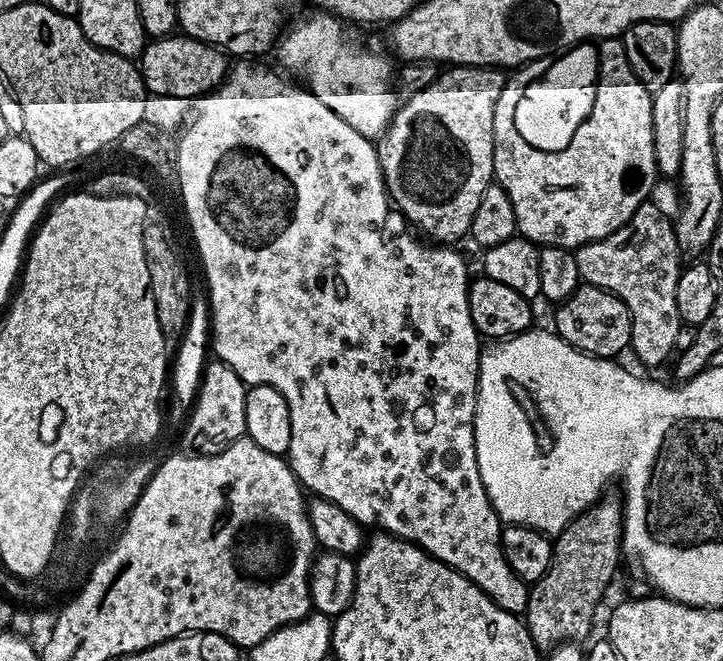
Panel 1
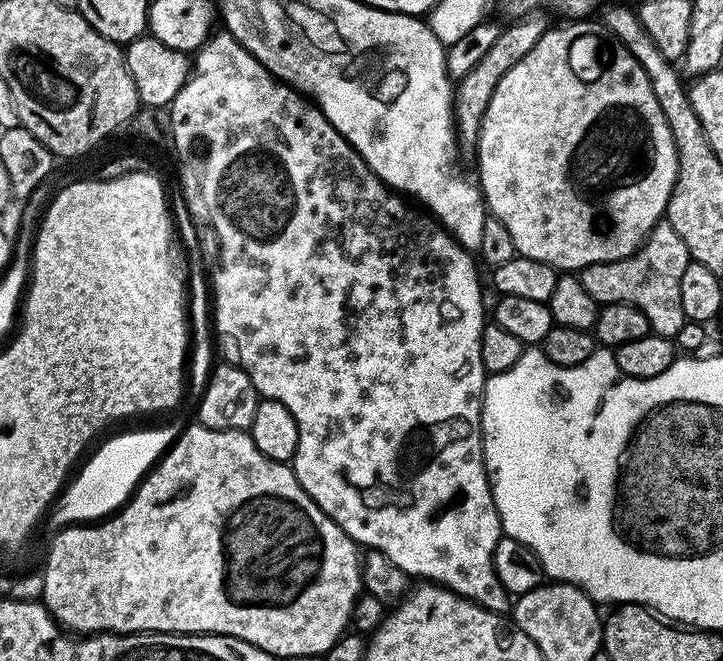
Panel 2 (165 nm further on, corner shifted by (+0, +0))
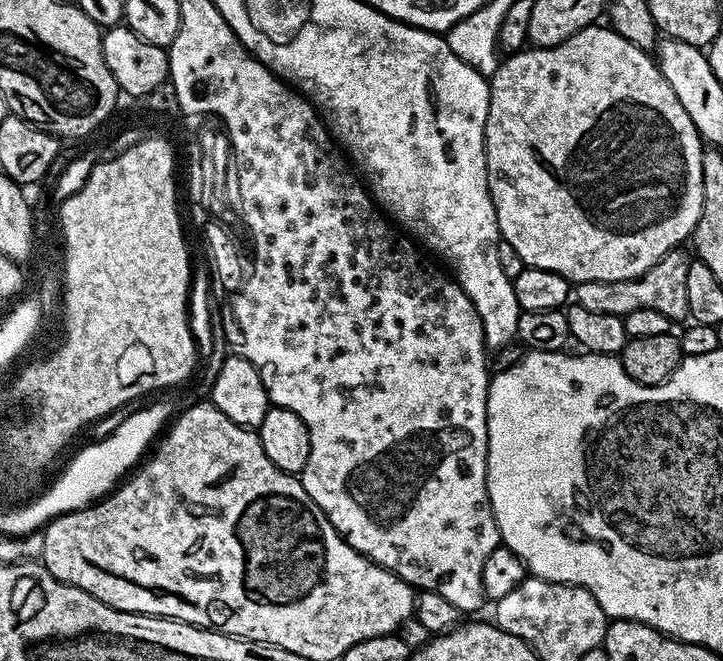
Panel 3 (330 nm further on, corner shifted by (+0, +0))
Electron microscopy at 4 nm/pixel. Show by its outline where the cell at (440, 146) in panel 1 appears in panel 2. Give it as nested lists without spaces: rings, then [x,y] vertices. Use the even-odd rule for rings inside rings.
[[[543,11],[530,12],[527,16],[521,17],[512,25],[501,27],[500,34],[494,46],[490,48],[490,54],[486,54],[486,58],[482,58],[482,62],[478,62],[478,66],[474,66],[474,70],[470,70],[470,74],[466,74],[454,88],[454,115],[456,118],[456,131],[458,140],[461,145],[475,145],[480,138],[480,119],[486,114],[486,106],[490,106],[490,98],[494,94],[494,90],[498,86],[498,82],[502,82],[502,78],[506,78],[506,74],[514,66],[518,66],[518,62],[522,62],[522,58],[526,58],[526,54],[530,54],[530,50],[534,50],[539,46],[544,35],[550,30],[550,23]]]

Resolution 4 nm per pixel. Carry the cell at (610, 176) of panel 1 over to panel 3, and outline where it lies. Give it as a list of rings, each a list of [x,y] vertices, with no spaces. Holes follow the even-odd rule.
[[[600,27],[578,30],[578,34],[566,38],[566,42],[557,48],[528,46],[511,53],[490,76],[490,106],[484,127],[488,189],[501,237],[510,242],[514,250],[518,250],[518,258],[522,258],[524,265],[562,274],[573,285],[582,282],[622,282],[646,274],[646,270],[650,270],[650,266],[659,262],[667,252],[673,252],[691,237],[702,214],[702,154],[706,144],[700,139],[700,131],[694,122],[690,122],[690,114],[682,110],[678,94],[670,90],[670,82],[666,82],[655,59],[638,46],[626,42],[626,38],[612,31],[611,27]]]

